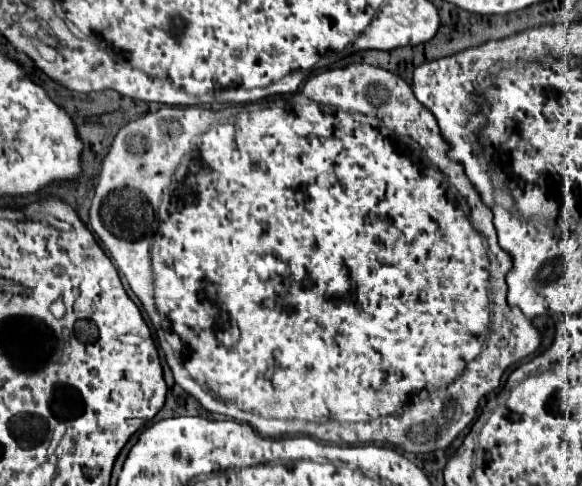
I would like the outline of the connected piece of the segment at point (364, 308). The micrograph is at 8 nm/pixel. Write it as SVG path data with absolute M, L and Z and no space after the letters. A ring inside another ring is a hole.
M354 63L342 69L330 69L312 75L304 83L302 93L316 103L298 103L292 99L292 103L288 103L288 107L285 107L281 99L265 101L265 105L261 102L236 104L218 111L198 106L165 105L156 113L148 113L128 123L114 137L114 143L102 163L96 195L90 207L90 225L94 233L102 239L102 243L108 247L114 265L120 269L120 273L124 273L134 295L142 301L142 307L148 313L152 327L156 325L156 319L162 325L166 343L174 349L172 355L168 347L162 347L162 351L168 355L166 363L174 373L174 381L182 389L186 389L186 393L198 399L198 403L204 409L212 413L224 413L240 423L250 423L258 434L266 437L282 437L292 433L292 435L308 435L336 445L392 443L410 453L430 453L436 449L446 449L456 439L456 435L468 423L472 423L480 399L500 385L504 371L510 365L532 355L542 343L542 335L532 325L532 321L526 319L522 311L516 311L516 307L508 307L506 303L504 277L512 269L512 259L508 259L508 253L498 245L496 229L492 223L492 209L482 203L478 191L466 177L464 167L448 159L450 145L438 131L436 117L416 101L410 85L400 75L376 65ZM448 181L460 193L454 187L450 189ZM482 235L486 237L488 247L494 253L492 263ZM148 239L152 239L152 267L150 267ZM152 310L158 313L156 319L152 319ZM194 379L200 385L208 387L214 395L210 391L204 391Z

